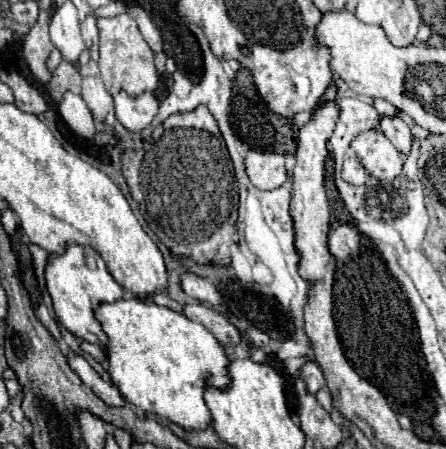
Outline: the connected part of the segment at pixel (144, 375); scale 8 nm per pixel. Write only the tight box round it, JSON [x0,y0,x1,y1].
[95,296,229,430]

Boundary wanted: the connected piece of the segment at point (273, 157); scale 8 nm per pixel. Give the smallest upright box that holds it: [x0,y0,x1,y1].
[245,150,287,190]

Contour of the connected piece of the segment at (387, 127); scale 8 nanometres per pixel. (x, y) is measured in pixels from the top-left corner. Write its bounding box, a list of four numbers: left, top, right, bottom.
[379,116,413,154]

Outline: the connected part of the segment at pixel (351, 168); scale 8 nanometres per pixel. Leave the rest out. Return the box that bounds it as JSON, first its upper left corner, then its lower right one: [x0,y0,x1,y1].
[341,154,367,186]

